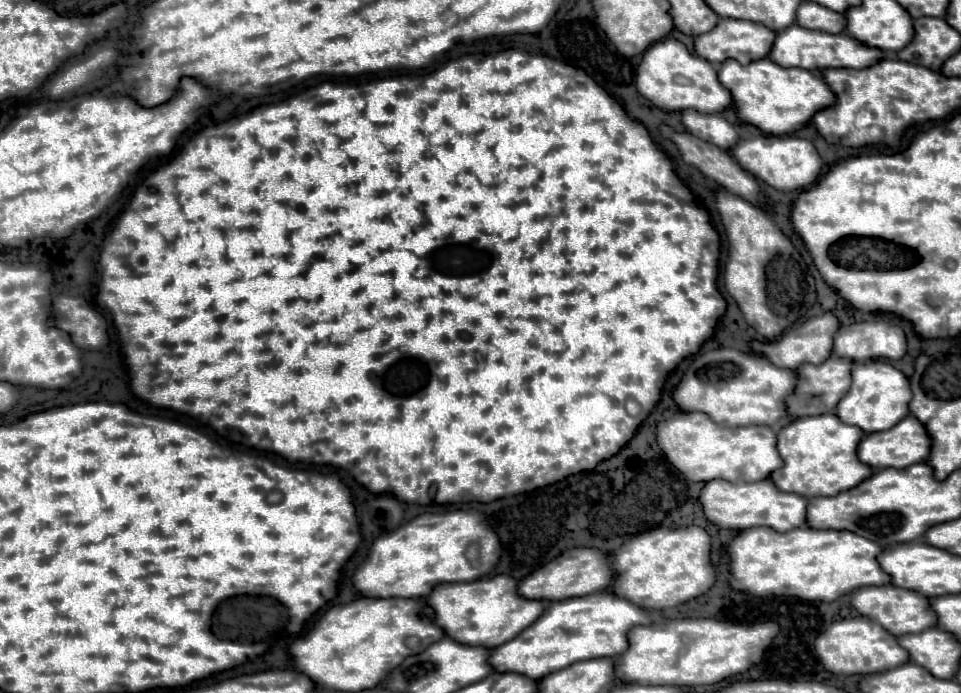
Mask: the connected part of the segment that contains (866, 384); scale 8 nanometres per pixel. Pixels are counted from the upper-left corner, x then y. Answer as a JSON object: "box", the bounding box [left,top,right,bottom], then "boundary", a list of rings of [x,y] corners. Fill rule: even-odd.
{"box":[837,360,911,434],"boundary":[[[871,360],[871,362],[857,364],[853,368],[853,384],[837,404],[837,416],[845,424],[859,426],[867,434],[881,432],[885,428],[891,428],[893,424],[897,424],[909,414],[909,400],[911,400],[909,378],[887,362]]]}

